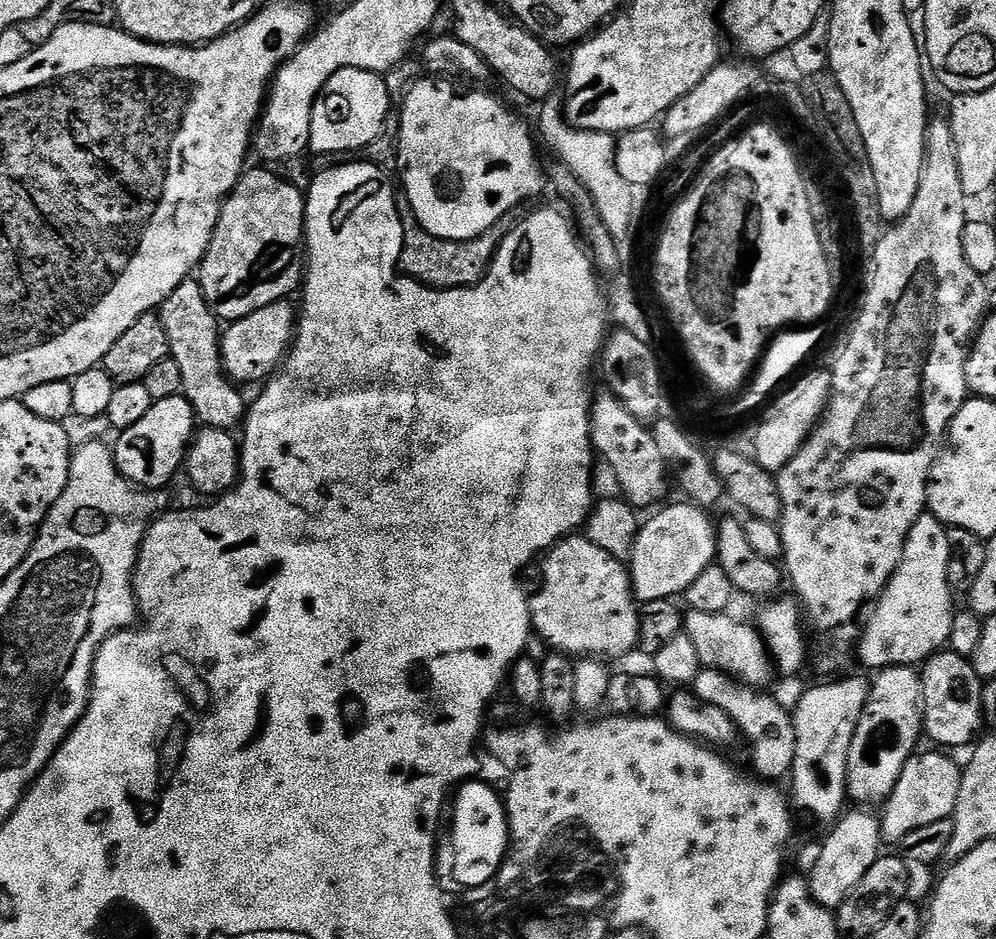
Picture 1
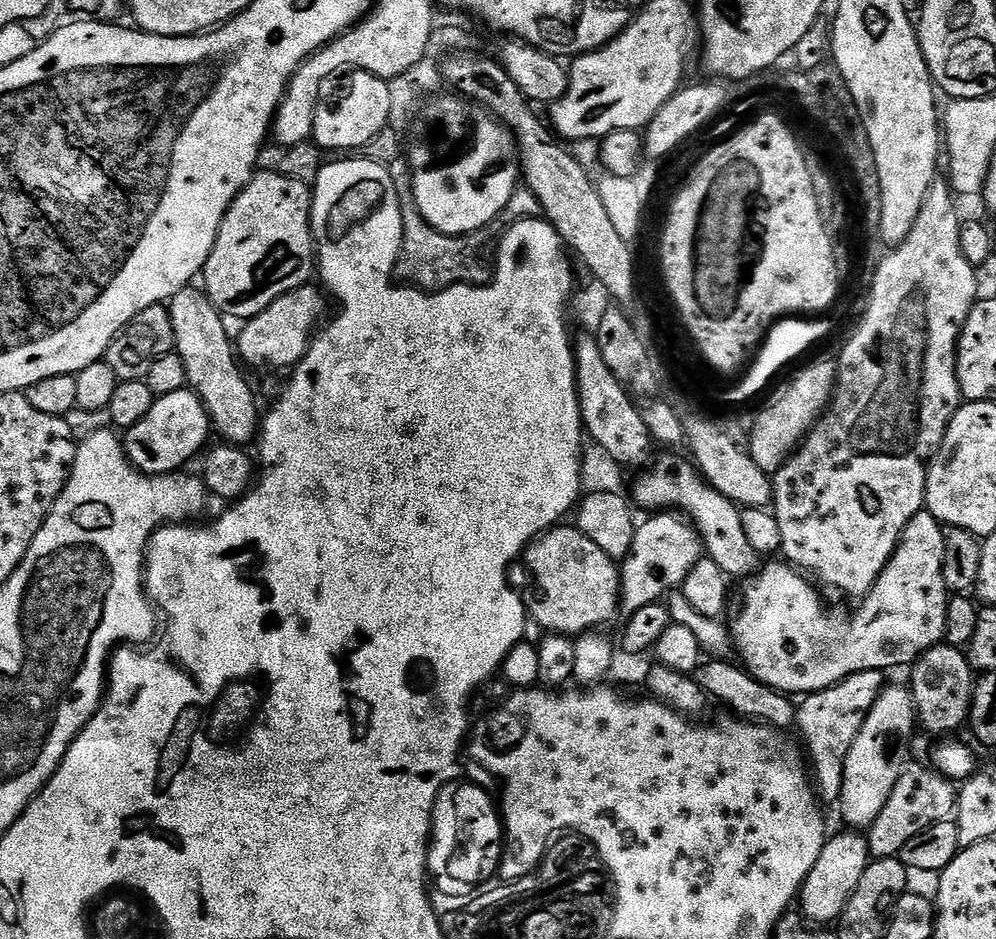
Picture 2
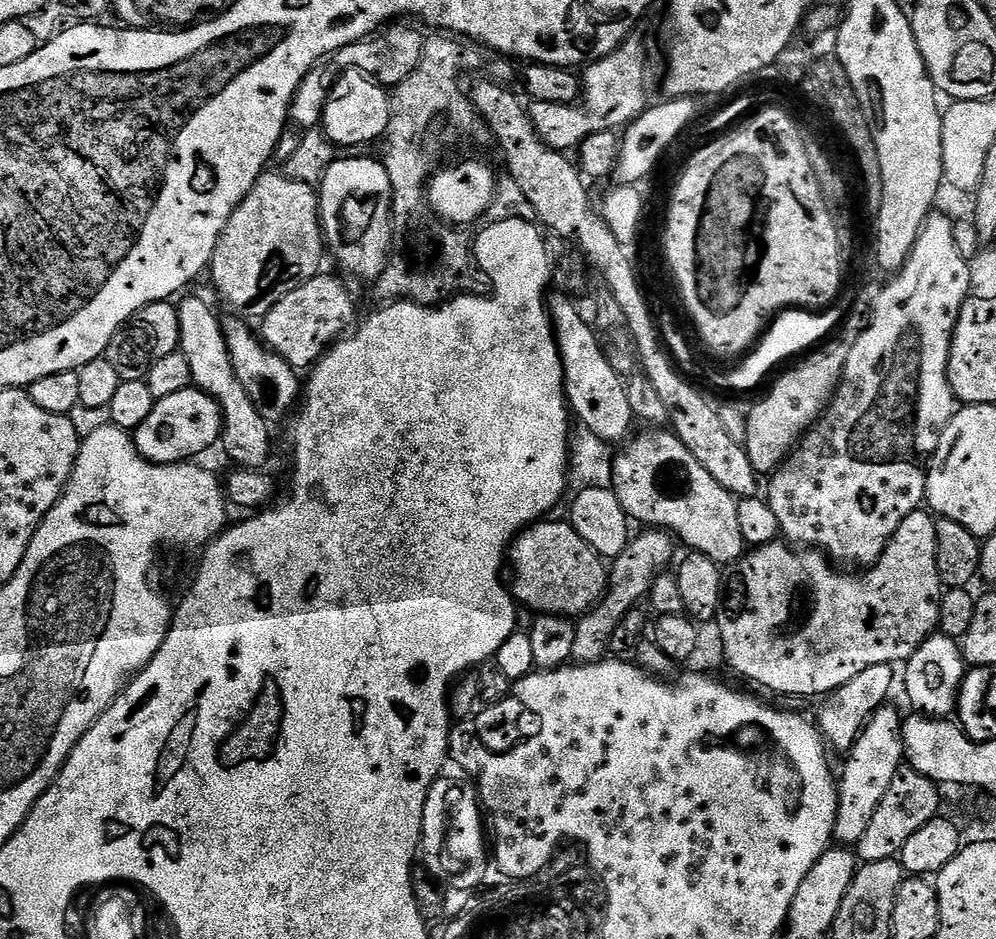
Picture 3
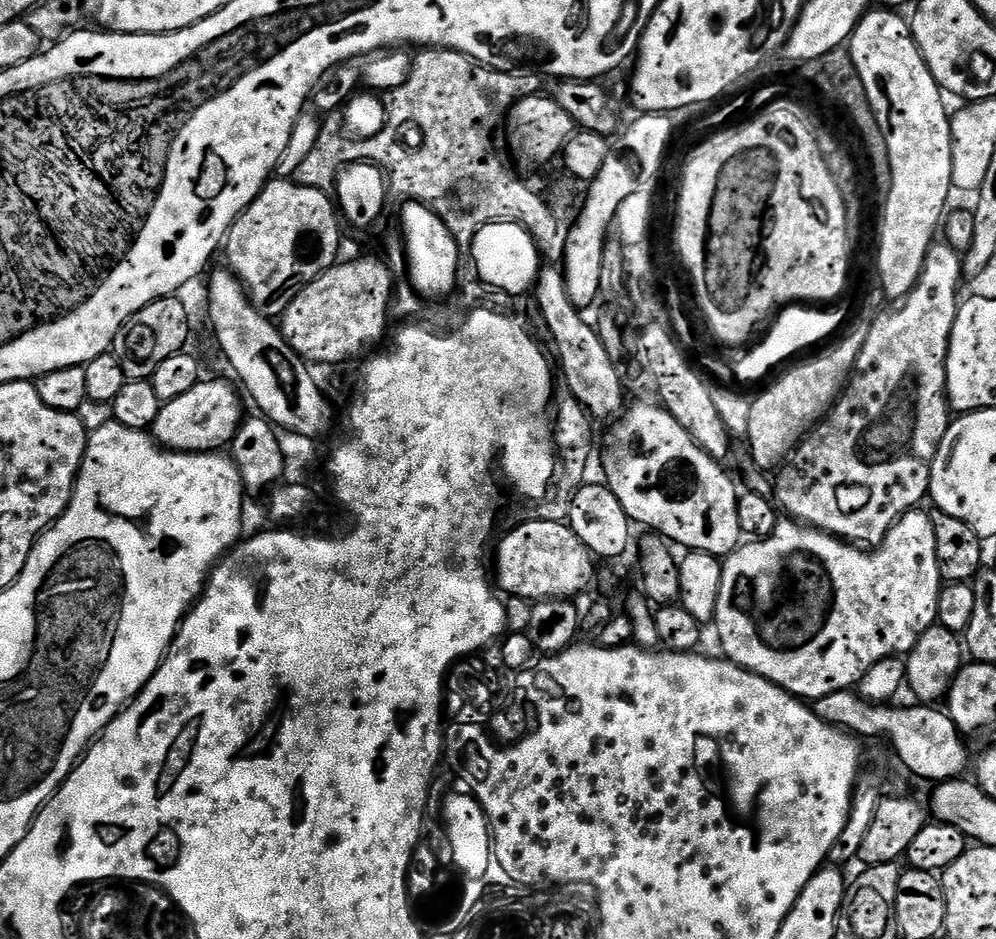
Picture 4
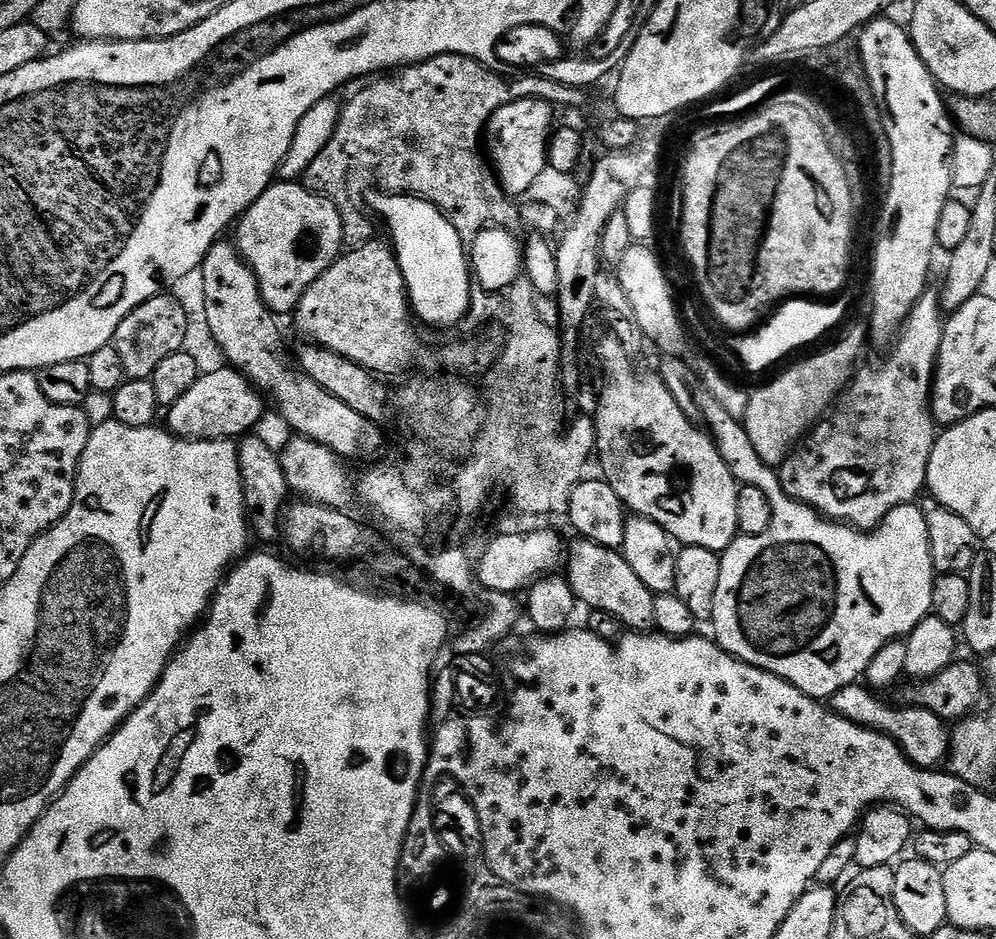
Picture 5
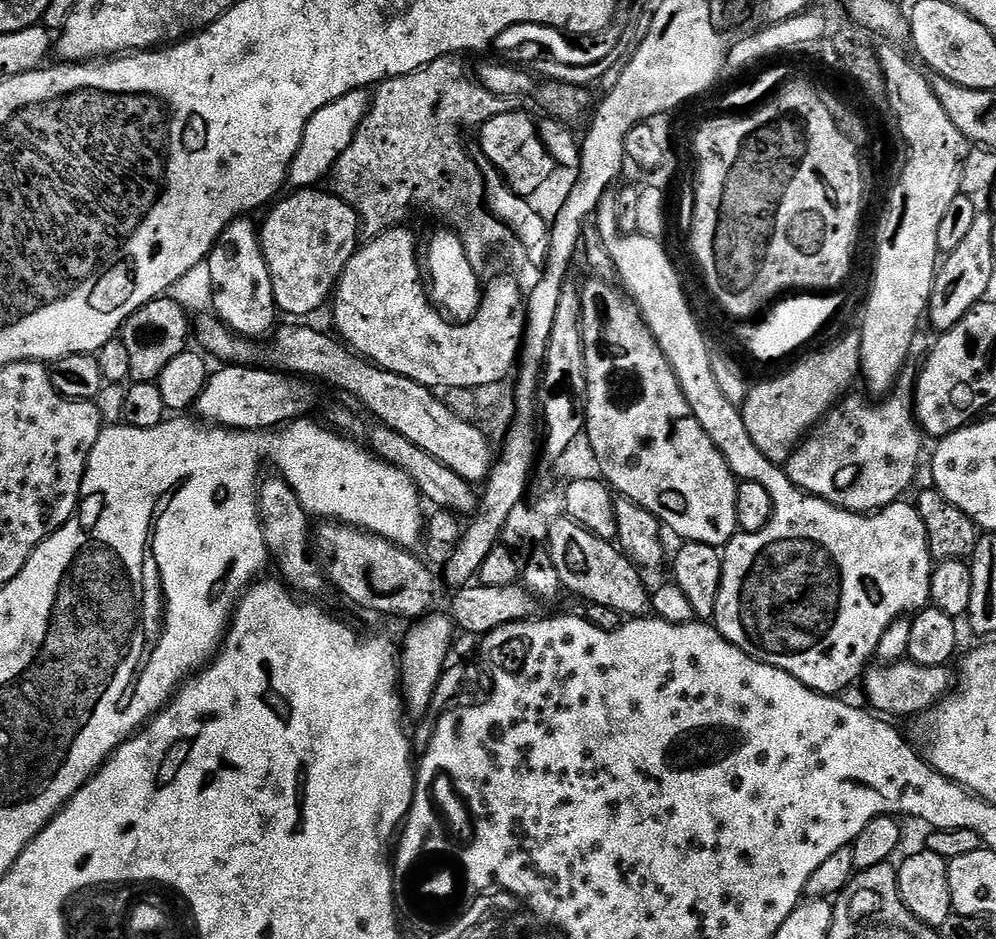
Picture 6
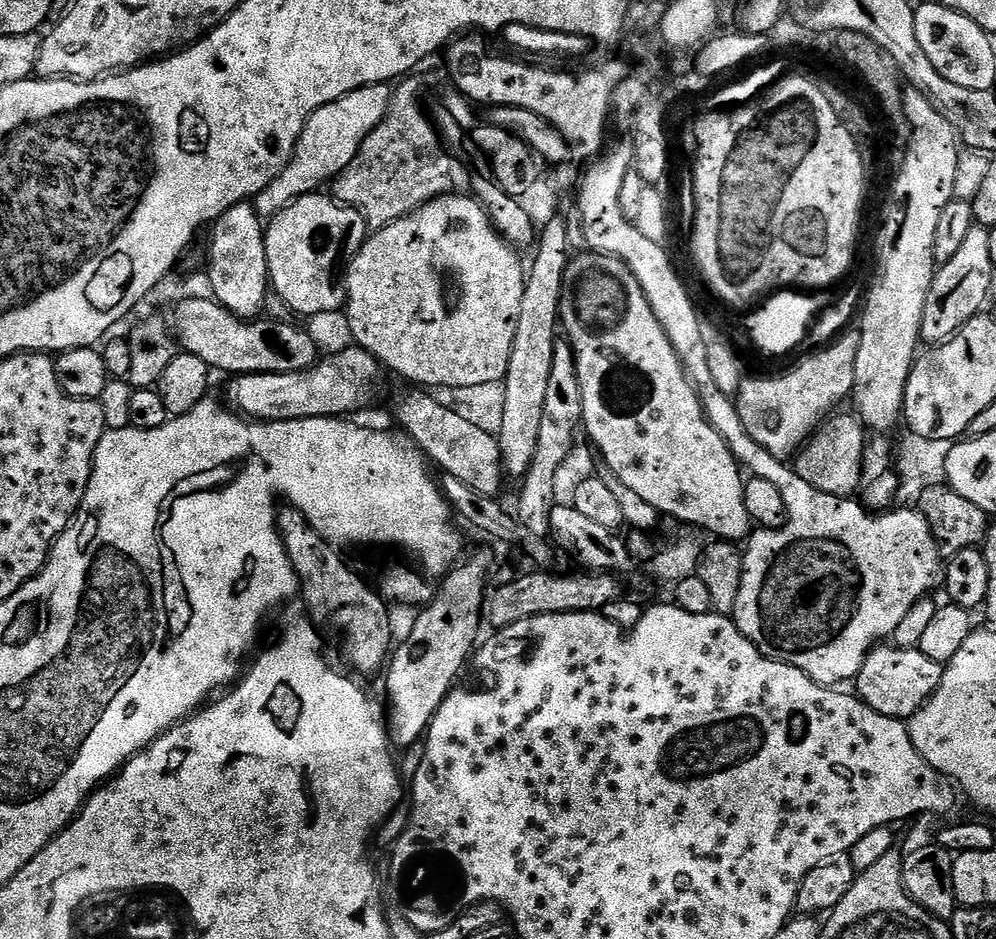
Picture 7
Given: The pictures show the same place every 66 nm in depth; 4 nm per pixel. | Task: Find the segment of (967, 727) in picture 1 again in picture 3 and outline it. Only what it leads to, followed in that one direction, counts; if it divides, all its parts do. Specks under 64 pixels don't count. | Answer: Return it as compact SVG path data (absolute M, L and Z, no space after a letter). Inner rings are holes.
M943 634L927 636L903 668L904 692L917 713L927 717L948 718L956 712L956 699L960 697L960 684L966 671L964 656L960 653L957 641Z

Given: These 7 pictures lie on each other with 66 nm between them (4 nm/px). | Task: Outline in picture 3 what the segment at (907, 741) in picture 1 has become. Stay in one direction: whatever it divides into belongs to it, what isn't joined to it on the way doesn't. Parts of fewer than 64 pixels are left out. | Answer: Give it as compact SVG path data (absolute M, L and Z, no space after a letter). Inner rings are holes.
M892 706L879 708L860 731L854 746L846 753L848 760L844 764L844 773L838 776L838 814L832 831L833 841L840 846L855 846L858 838L870 827L870 818L882 802L882 794L890 790L894 774L905 763L903 734L901 732L902 716Z

